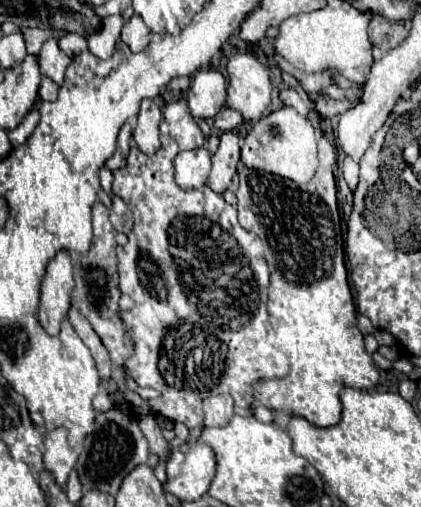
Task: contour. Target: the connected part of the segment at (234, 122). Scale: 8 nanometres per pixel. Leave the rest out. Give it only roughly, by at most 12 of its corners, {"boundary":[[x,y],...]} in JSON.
{"boundary":[[222,107],[214,127],[222,133],[234,131],[244,117],[230,107]]}

